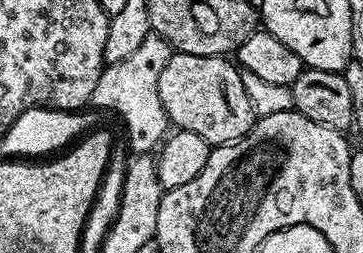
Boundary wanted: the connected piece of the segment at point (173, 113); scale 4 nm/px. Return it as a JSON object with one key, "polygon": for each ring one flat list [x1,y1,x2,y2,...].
{"polygon":[[174,51,167,66,163,66,163,74,159,74,159,102,163,102,170,125,199,134,211,146,229,144,246,136,255,117,241,74,242,69,232,59]]}

